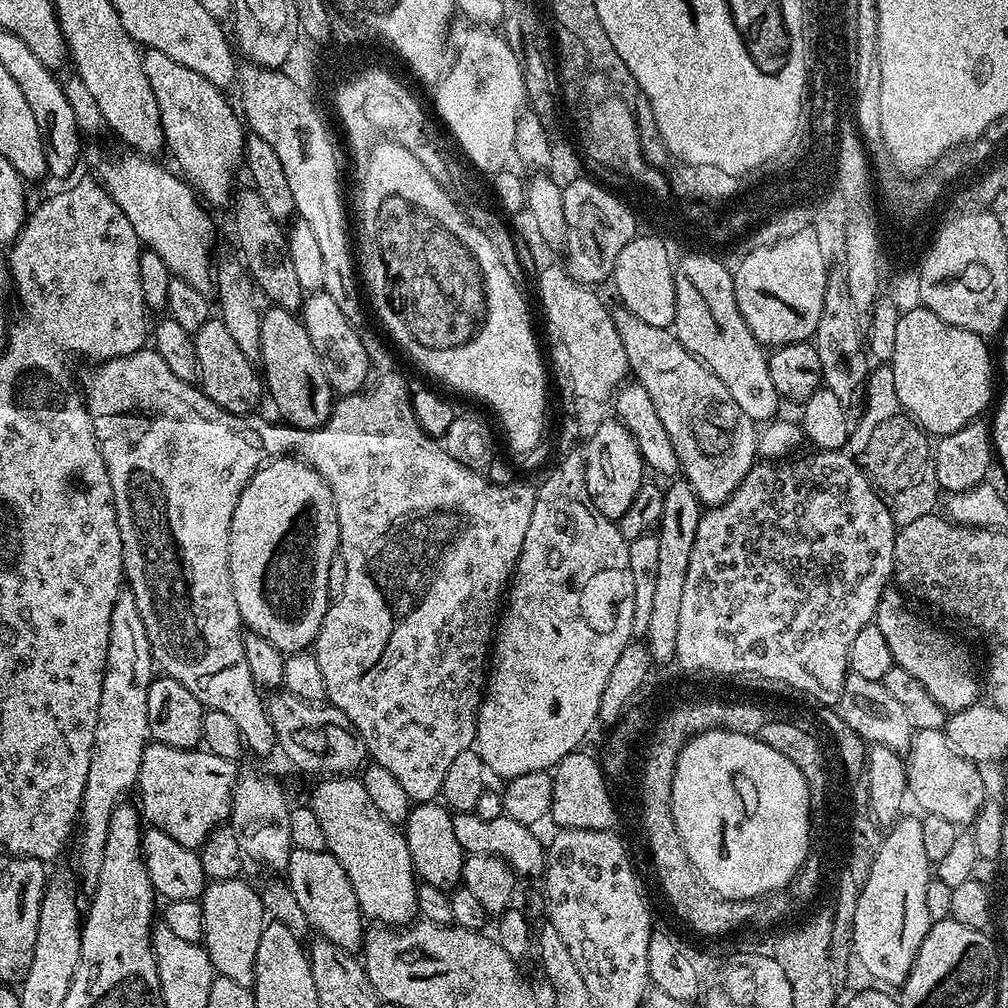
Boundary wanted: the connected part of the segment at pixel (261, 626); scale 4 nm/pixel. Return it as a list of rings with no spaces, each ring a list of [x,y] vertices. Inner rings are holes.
[[[285,454],[275,460],[269,460],[263,468],[259,468],[250,478],[250,482],[242,490],[238,498],[238,506],[234,506],[234,518],[230,522],[230,538],[228,539],[228,565],[230,566],[230,591],[238,602],[240,617],[244,620],[245,629],[274,645],[278,651],[285,654],[303,652],[311,649],[316,642],[316,636],[320,633],[320,627],[324,616],[328,612],[330,597],[327,590],[327,578],[331,560],[338,555],[340,547],[340,527],[338,526],[338,514],[334,506],[332,488],[312,468],[312,465],[305,464],[303,460],[292,454]]]

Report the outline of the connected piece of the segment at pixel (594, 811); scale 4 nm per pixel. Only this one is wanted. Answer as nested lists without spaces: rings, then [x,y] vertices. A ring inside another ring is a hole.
[[[577,750],[562,758],[554,769],[550,820],[551,823],[556,823],[555,827],[560,830],[581,828],[607,832],[617,827],[616,808],[612,805],[611,794],[608,793],[610,784],[599,759],[584,751]]]

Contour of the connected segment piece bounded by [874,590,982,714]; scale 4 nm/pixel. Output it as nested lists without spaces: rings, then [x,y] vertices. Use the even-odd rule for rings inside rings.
[[[886,590],[878,602],[874,617],[878,630],[882,630],[882,635],[890,645],[893,665],[914,674],[914,678],[918,678],[918,682],[930,690],[930,698],[934,698],[934,702],[938,702],[945,713],[951,714],[977,703],[981,699],[982,688],[978,683],[977,669],[976,672],[972,669],[972,660],[964,653],[963,646],[955,644],[942,629],[923,624],[908,609],[907,602],[905,593]]]

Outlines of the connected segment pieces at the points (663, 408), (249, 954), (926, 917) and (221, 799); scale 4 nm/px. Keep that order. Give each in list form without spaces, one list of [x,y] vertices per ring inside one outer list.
[[[623,306],[613,307],[611,314],[618,338],[626,346],[631,375],[650,394],[658,419],[666,426],[670,442],[674,442],[683,479],[696,491],[701,505],[717,508],[726,503],[757,463],[757,421],[751,420],[730,398],[730,390],[722,386],[720,379],[678,342],[671,328],[650,326]]]
[[[244,878],[213,880],[205,887],[200,905],[204,927],[202,946],[208,952],[213,973],[230,978],[230,982],[238,982],[238,986],[252,988],[256,982],[258,938],[262,938],[266,923],[259,891],[252,889]]]
[[[905,815],[903,818],[896,821],[887,829],[886,835],[880,844],[880,853],[874,858],[874,866],[870,866],[870,874],[865,883],[864,889],[861,891],[861,896],[856,903],[854,910],[854,918],[852,919],[852,951],[855,959],[860,959],[860,964],[873,976],[881,985],[890,986],[888,984],[896,984],[902,986],[906,982],[906,978],[912,972],[912,967],[916,965],[916,955],[920,953],[922,942],[926,938],[926,934],[932,929],[933,921],[930,918],[930,910],[926,910],[926,886],[930,879],[930,861],[926,858],[926,849],[924,839],[922,839],[922,819]]]
[[[149,742],[144,747],[142,766],[138,781],[138,808],[143,819],[149,825],[174,838],[174,842],[182,842],[182,846],[198,850],[208,837],[229,819],[232,810],[233,788],[238,779],[237,765],[226,758],[218,758],[218,754],[196,748],[175,748],[165,744]]]

